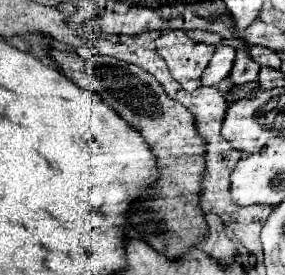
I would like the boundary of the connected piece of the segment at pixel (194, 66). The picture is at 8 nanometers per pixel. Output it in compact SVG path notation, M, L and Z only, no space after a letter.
M164 32L156 40L156 52L168 62L168 70L174 80L186 90L194 92L200 88L200 76L210 62L216 46L194 42L186 32Z

